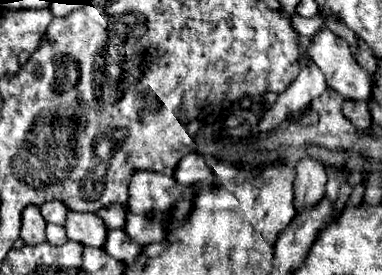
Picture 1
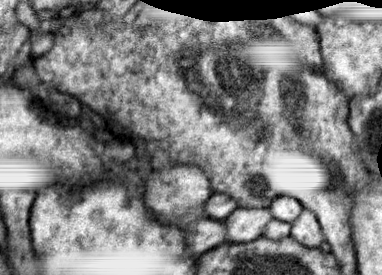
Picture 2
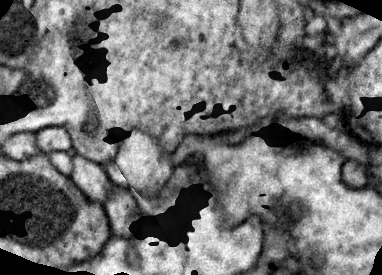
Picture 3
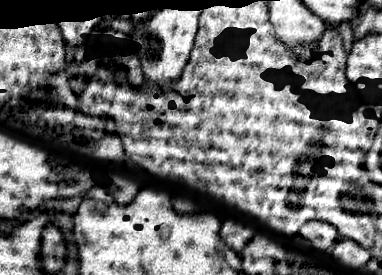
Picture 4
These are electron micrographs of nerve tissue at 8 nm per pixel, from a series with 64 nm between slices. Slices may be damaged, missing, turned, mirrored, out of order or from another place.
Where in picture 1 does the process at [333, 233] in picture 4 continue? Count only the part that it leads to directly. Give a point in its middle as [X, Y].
[54, 212]

